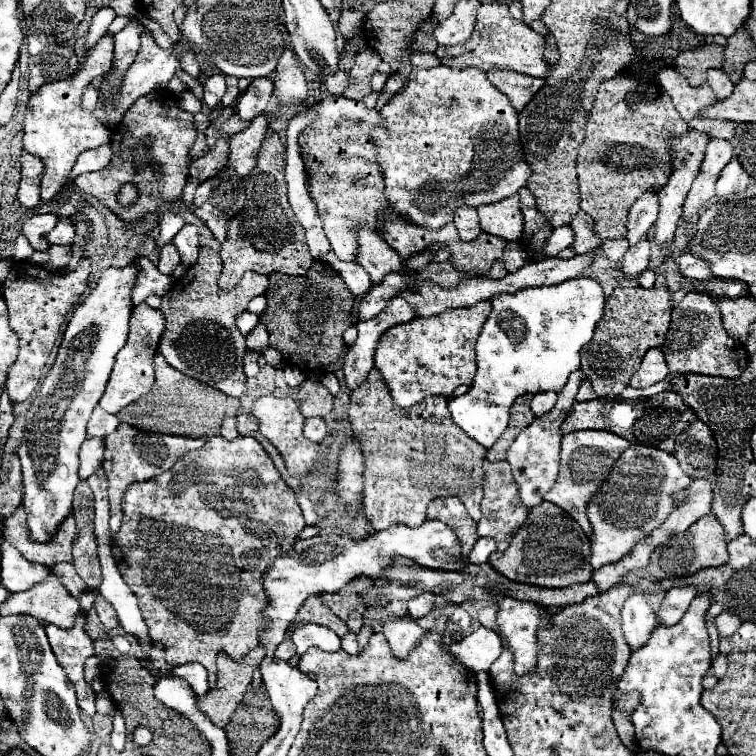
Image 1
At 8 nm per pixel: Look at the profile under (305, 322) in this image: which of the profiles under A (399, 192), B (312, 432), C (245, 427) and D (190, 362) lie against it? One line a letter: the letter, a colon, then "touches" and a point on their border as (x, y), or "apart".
A: apart
B: apart
C: apart
D: touches (268, 285)

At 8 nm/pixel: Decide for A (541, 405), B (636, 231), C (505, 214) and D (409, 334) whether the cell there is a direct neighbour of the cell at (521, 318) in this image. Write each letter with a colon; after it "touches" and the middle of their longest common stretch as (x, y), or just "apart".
A: touches (547, 391)
B: apart
C: apart
D: touches (475, 344)

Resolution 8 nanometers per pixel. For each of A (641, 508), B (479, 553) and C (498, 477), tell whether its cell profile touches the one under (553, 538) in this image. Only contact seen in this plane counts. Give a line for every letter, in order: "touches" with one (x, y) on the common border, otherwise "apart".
A: touches (589, 556)
B: touches (490, 554)
C: touches (515, 532)

